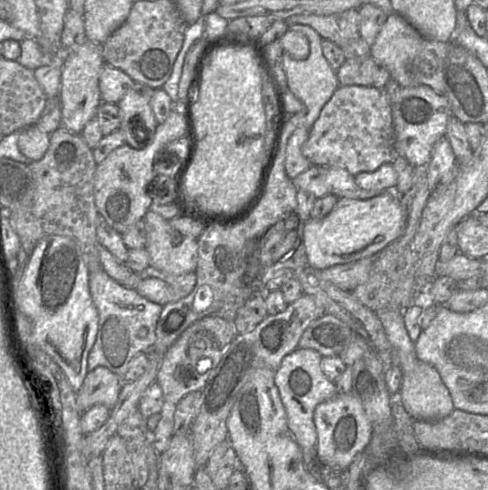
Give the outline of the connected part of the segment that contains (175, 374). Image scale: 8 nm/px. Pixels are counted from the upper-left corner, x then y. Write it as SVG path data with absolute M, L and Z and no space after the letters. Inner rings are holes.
M216 315L206 316L185 329L163 355L157 373L156 382L162 389L165 402L177 404L188 393L202 391L236 335L234 322Z

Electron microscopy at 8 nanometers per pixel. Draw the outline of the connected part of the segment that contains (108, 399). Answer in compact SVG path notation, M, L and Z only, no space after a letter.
M97 367L88 372L76 397L79 411L83 414L96 404L102 404L112 410L122 385L122 377L105 367Z

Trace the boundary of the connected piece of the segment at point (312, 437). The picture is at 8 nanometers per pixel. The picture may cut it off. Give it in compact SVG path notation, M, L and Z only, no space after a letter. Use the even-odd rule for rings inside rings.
M296 348L282 359L274 374L274 384L286 412L288 429L301 448L304 463L311 474L311 457L317 449L314 409L338 394L334 382L328 380L322 372L321 359L322 356L313 349Z

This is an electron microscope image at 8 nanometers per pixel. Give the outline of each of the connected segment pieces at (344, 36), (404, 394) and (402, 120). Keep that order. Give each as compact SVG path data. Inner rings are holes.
M351 9L330 15L297 14L287 18L286 23L307 25L313 28L323 40L346 46L359 39L359 9Z
M418 358L412 369L403 373L399 393L402 405L413 420L440 420L454 410L438 371Z
M400 86L391 110L397 156L404 158L413 167L427 167L431 160L433 145L445 137L446 125L452 117L448 99L444 94L428 86Z

